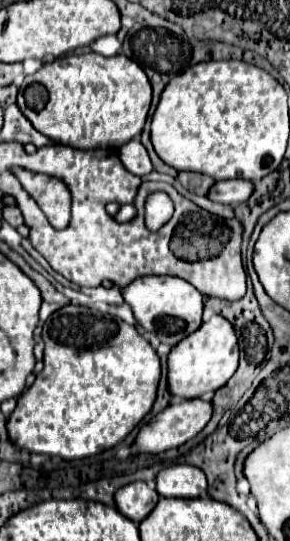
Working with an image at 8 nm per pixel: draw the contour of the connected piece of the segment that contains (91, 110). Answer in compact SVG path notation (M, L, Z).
M94 51L82 55L68 55L44 63L34 75L28 75L22 83L22 93L18 95L18 107L24 117L48 139L60 145L76 147L76 149L96 149L96 147L112 147L118 149L128 143L132 137L140 135L146 115L152 101L152 87L146 73L140 65L126 55L102 57Z

